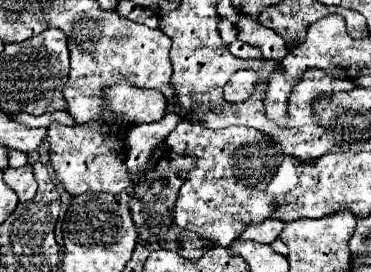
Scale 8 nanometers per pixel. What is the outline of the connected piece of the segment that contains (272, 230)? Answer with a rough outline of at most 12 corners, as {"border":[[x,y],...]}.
{"border":[[267,218],[247,224],[241,240],[271,244],[283,222]]}

